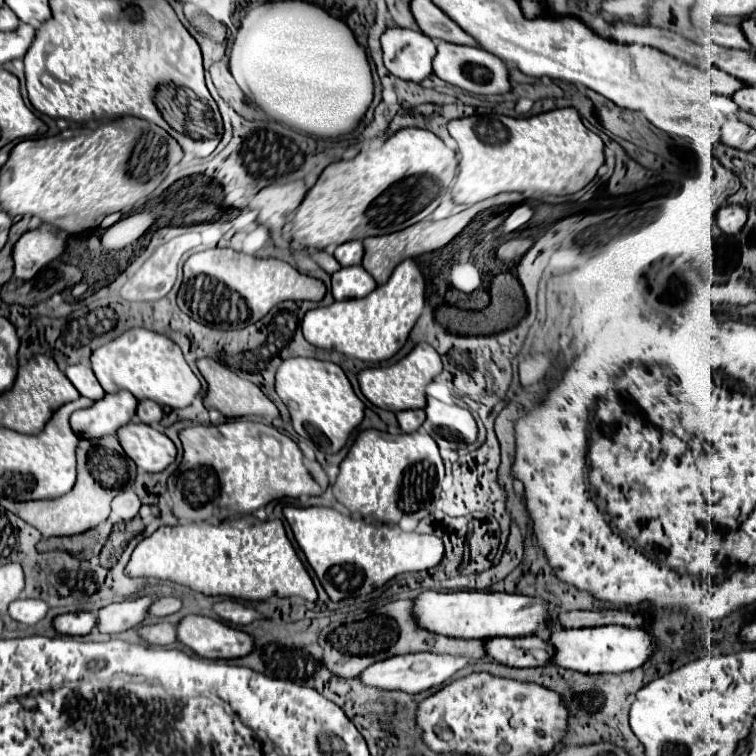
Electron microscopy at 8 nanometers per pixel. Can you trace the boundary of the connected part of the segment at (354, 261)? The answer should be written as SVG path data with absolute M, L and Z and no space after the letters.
M350 241L350 243L342 243L336 247L334 251L334 257L336 261L342 265L342 267L348 267L348 265L360 265L362 261L362 241Z

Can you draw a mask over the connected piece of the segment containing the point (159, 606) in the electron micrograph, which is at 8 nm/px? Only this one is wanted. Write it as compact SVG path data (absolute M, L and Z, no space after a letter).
M160 597L158 603L154 603L152 607L152 615L154 617L166 617L172 613L178 613L182 609L182 601L176 597Z

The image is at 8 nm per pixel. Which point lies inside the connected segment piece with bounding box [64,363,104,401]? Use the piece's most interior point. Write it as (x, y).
(81, 376)

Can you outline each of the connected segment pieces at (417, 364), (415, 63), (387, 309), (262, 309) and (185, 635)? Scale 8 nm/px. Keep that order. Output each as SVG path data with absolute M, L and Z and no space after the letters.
M418 343L404 359L400 359L398 363L390 367L376 367L376 369L360 371L358 383L364 397L380 409L388 409L388 411L422 409L426 405L424 389L440 371L442 371L442 361L438 353L428 343Z
M402 27L386 29L382 51L386 69L400 79L420 83L432 73L430 59L434 57L434 43L420 31Z
M412 259L402 261L388 283L376 287L362 299L336 301L330 307L310 309L302 321L302 333L308 343L320 349L334 349L360 361L386 361L408 339L410 329L424 307L424 277Z
M224 247L206 249L188 257L188 261L184 263L184 279L190 279L190 275L206 275L206 279L218 279L222 287L230 287L230 291L234 291L234 295L242 299L242 307L250 311L250 325L262 319L274 305L282 301L320 301L326 293L322 281L298 273L286 261L258 259Z
M188 615L180 621L178 641L206 659L238 659L254 651L252 635L202 615Z

